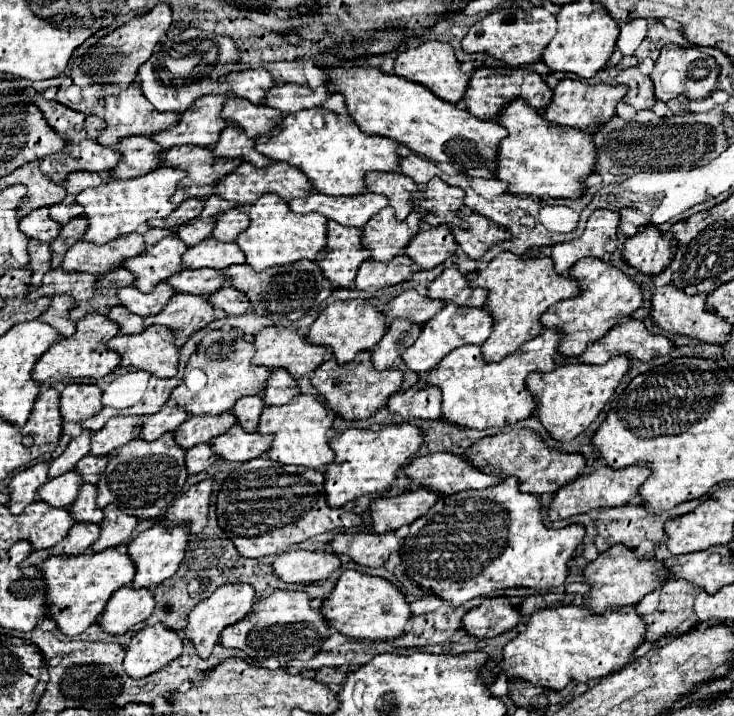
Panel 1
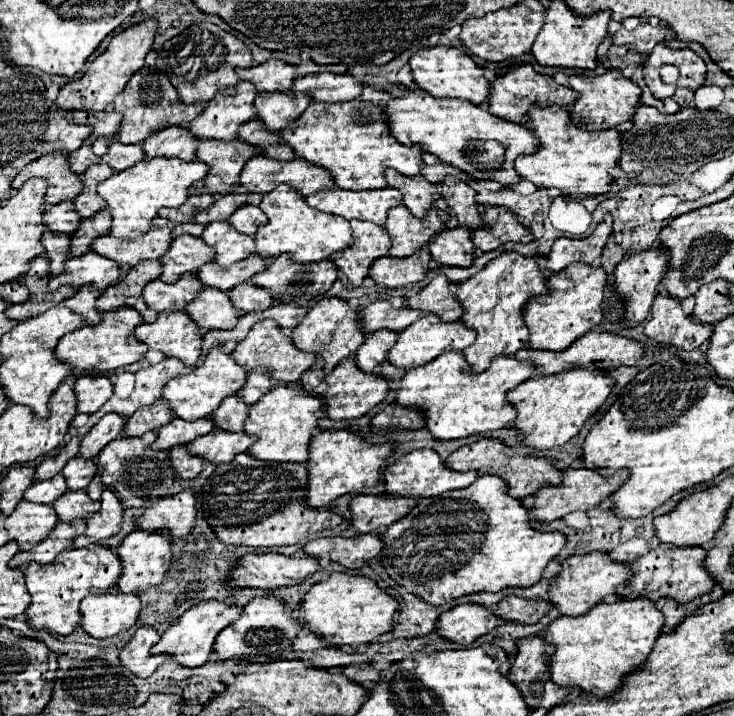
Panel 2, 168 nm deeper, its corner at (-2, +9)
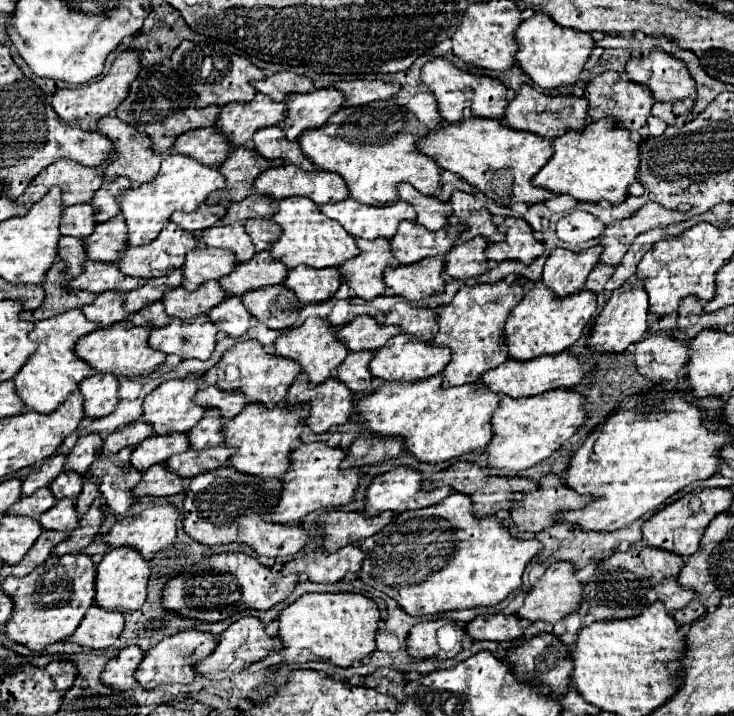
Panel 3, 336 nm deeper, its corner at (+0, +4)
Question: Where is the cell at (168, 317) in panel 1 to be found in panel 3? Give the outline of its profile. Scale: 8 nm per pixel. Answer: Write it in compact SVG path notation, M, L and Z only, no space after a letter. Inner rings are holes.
M239 296L227 298L227 302L221 302L221 306L209 310L207 316L211 318L211 322L215 322L219 332L225 332L233 338L243 336L251 328L251 314L247 312Z

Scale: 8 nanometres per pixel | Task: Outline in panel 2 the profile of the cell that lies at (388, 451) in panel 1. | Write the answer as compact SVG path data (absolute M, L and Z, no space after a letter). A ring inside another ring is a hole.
M319 431L309 443L307 461L307 495L305 505L319 509L341 495L363 495L367 487L375 487L381 479L381 467L393 453L393 445L369 445L351 431Z

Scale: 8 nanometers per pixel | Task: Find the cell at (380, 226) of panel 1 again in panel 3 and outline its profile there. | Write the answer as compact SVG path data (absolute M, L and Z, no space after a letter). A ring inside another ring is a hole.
M403 220L399 224L395 238L391 238L391 250L399 264L415 264L429 256L447 254L447 250L451 250L461 230L461 224L447 224L443 230L431 232L419 226L417 222Z

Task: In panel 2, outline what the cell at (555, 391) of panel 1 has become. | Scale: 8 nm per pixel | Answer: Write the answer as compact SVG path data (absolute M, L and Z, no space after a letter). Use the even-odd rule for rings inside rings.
M571 369L565 373L557 373L553 377L533 377L529 381L523 381L521 385L517 385L515 389L507 393L507 401L517 409L513 427L519 431L519 437L525 447L531 447L537 451L559 447L581 431L585 421L603 405L611 389L613 389L613 379L599 369Z

